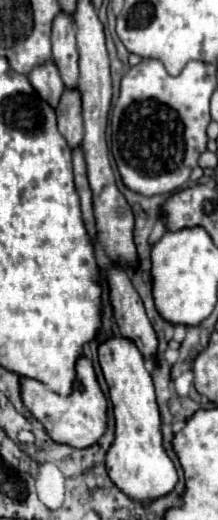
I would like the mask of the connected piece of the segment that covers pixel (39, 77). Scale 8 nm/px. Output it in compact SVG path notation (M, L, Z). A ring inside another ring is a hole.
M52 60L36 66L30 74L28 74L28 80L32 82L34 90L50 104L50 106L58 106L58 100L62 96L62 90L64 90L64 82L60 78L60 72L56 68L56 64Z

